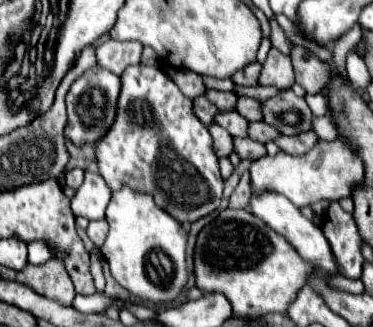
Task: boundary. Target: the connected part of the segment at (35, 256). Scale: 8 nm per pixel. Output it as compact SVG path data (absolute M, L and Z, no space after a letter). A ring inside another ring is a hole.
M32 241L27 244L28 248L28 263L33 265L40 265L46 263L52 255L45 242Z

